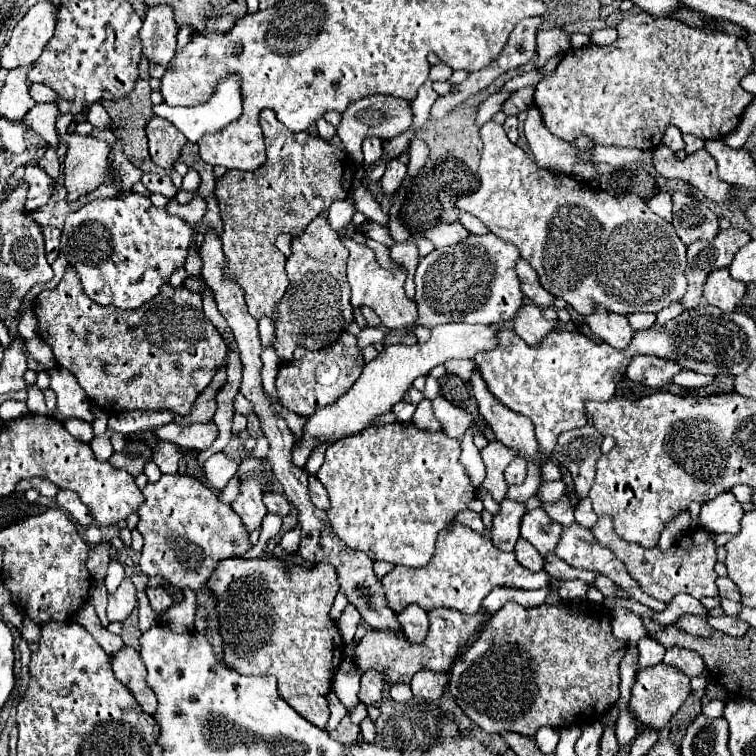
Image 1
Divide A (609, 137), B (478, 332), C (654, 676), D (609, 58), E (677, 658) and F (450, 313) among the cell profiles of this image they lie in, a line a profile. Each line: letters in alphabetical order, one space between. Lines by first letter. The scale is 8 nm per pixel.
A D
B
C
E
F

